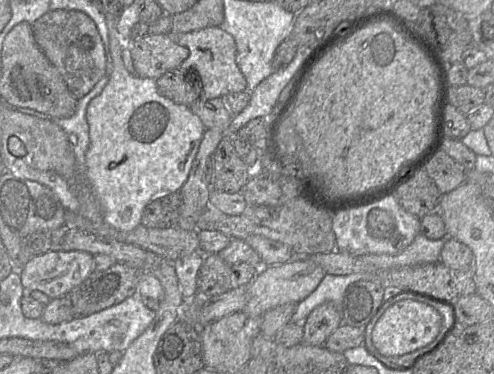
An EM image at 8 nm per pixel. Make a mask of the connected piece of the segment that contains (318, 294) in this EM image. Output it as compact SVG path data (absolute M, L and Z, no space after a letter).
M372 273L326 274L318 287L297 303L291 322L303 322L313 309L325 302L333 302L341 308L347 288L359 280L380 281L377 275Z

